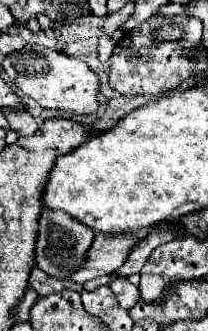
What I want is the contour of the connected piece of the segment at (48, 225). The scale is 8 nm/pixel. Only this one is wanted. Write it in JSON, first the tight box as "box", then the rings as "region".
{"box":[35,208,93,278],"region":[[[43,208],[39,218],[39,236],[35,244],[35,262],[37,268],[47,272],[53,278],[67,278],[67,274],[75,272],[75,268],[85,260],[87,248],[93,242],[93,230],[87,228],[83,222],[75,220],[73,216],[67,216],[67,212]]]}

